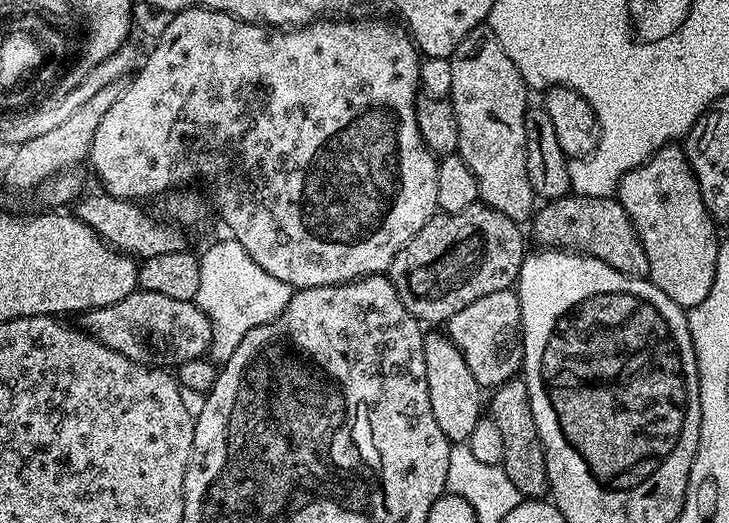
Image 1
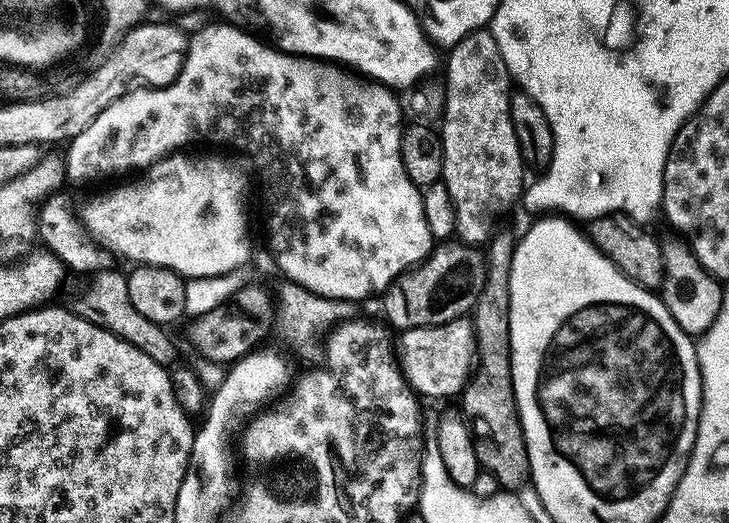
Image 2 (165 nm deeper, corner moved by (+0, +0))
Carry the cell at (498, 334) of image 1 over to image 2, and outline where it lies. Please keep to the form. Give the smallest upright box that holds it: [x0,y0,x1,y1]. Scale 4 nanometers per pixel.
[394,318,476,397]

